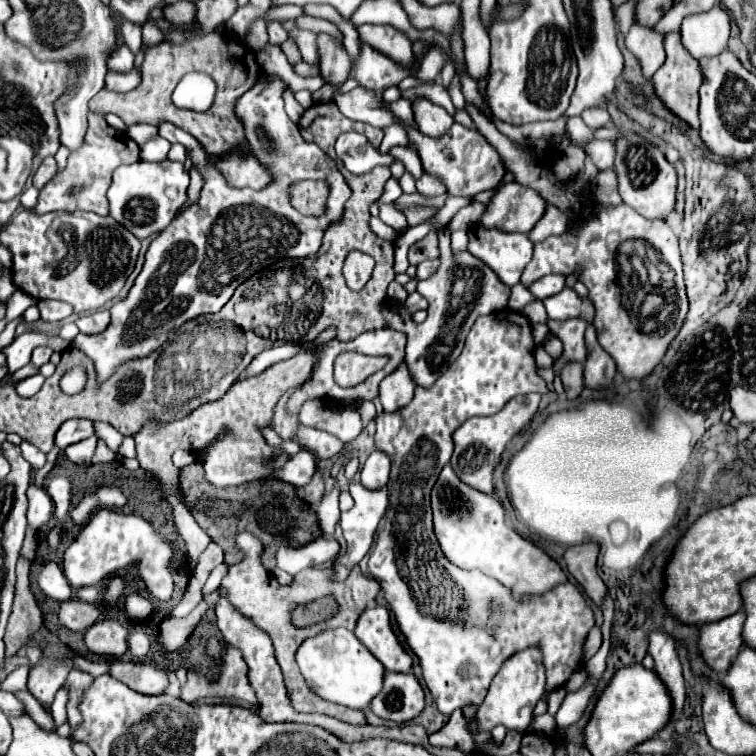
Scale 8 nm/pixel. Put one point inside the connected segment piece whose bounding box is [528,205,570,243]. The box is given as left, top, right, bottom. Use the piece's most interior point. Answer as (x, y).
(554, 222)

